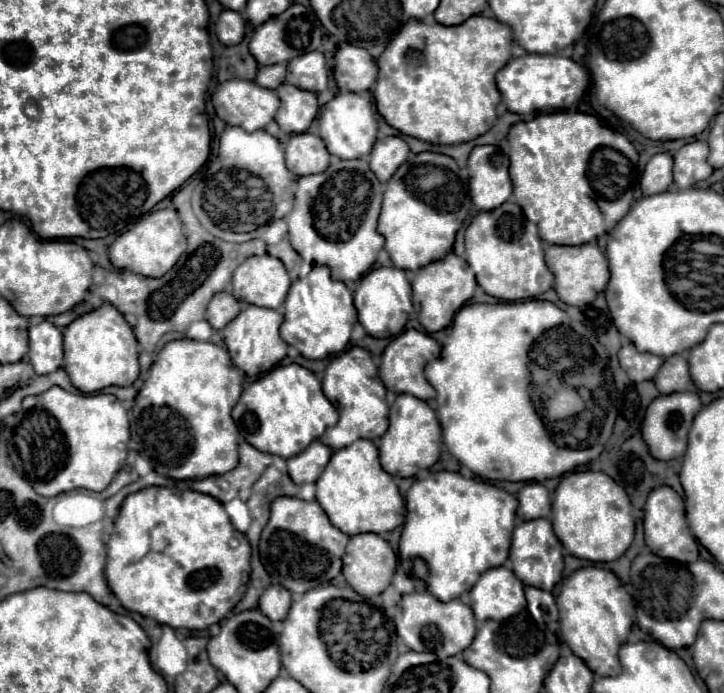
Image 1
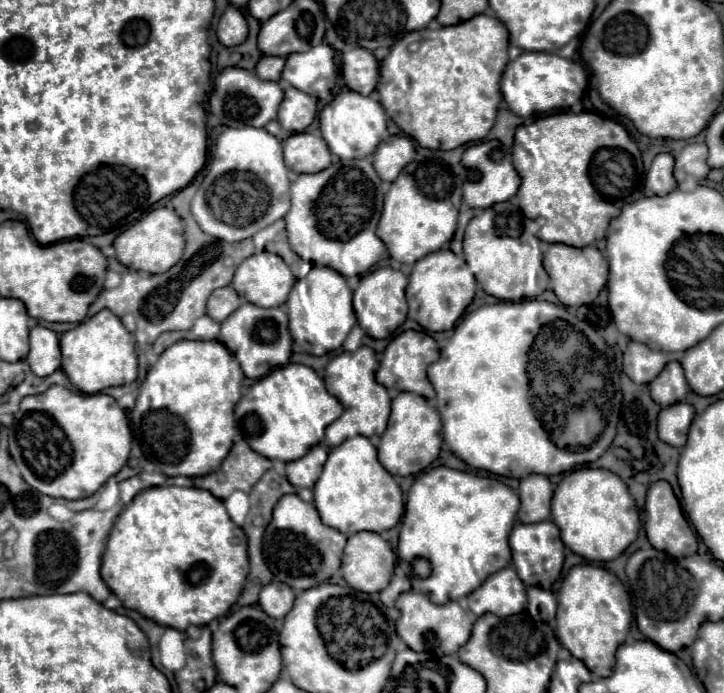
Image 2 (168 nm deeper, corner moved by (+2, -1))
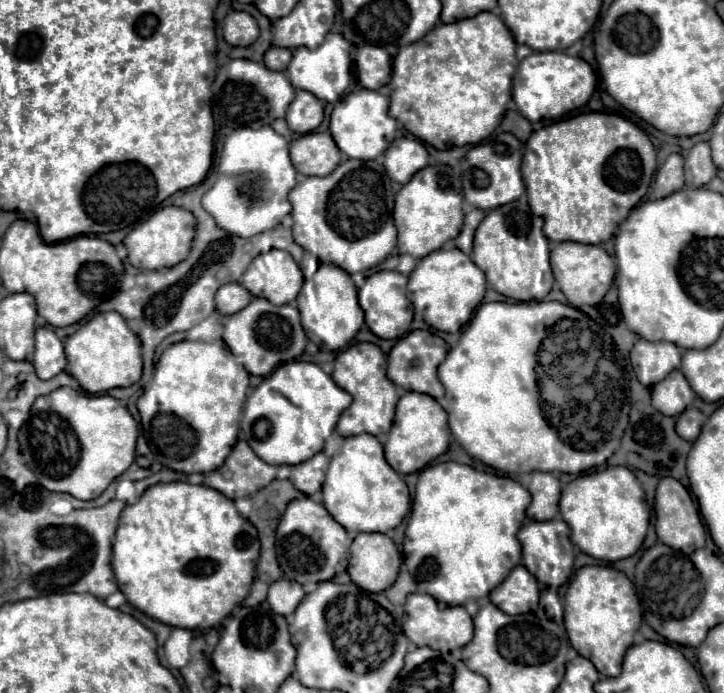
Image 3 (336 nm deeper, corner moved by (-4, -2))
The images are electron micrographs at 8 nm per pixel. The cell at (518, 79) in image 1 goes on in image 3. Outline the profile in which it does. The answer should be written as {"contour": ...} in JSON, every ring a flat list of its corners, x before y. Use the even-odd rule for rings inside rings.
{"contour":[[532,52,520,62,520,76,518,70,514,74,512,98,530,122,561,120,584,112,597,82,597,74,582,58,564,52]]}

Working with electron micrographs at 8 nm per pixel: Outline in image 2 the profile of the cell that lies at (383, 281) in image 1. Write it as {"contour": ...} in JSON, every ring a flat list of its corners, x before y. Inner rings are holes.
{"contour":[[382,267,366,273,360,279,360,287,354,291,354,311,358,317,358,325,374,339,386,339,396,333,396,329,406,321,408,305,404,297,404,289,408,285,408,277,392,267]]}

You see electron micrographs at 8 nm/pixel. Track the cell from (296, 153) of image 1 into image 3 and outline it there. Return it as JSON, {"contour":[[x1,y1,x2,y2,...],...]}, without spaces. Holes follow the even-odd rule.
{"contour":[[310,132,290,142,290,158,294,168,304,176,326,176,342,160,330,134]]}

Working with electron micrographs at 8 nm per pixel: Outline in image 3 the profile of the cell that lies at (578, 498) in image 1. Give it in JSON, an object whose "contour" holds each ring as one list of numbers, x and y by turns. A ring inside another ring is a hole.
{"contour":[[624,466,604,468,572,480,562,490,560,514,570,526,570,540,588,556,606,562,616,562,636,554,650,524,644,490,636,476]]}

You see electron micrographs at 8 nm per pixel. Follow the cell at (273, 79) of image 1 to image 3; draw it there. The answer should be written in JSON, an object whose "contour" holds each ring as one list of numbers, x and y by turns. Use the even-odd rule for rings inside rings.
{"contour":[[270,48,266,54,264,54,264,66,270,68,270,70,278,70,278,72,284,72,290,64,290,56,292,52,286,50,286,48]]}

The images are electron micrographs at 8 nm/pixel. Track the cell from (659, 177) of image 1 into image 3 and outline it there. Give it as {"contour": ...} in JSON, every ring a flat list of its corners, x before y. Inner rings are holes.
{"contour":[[670,154,656,172,652,192,656,198,666,198,682,188,684,188,684,158,680,154]]}

